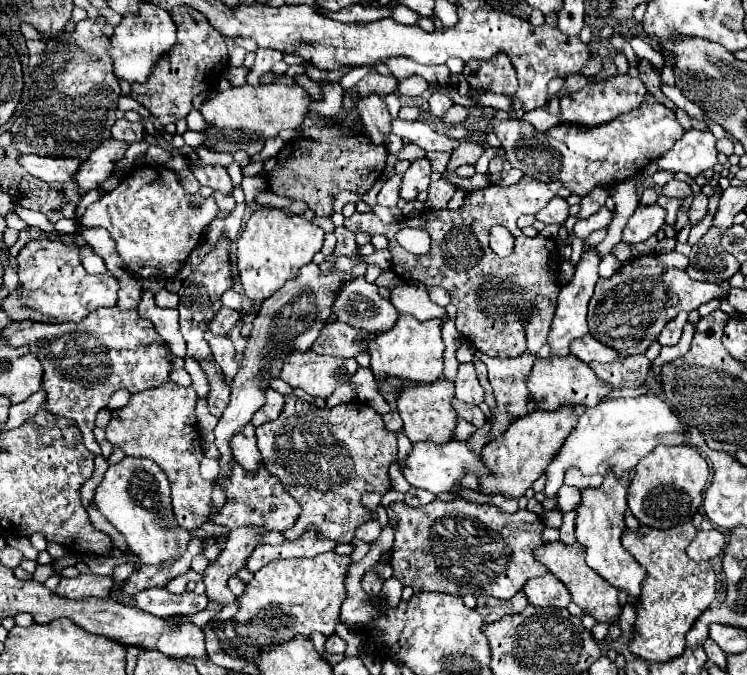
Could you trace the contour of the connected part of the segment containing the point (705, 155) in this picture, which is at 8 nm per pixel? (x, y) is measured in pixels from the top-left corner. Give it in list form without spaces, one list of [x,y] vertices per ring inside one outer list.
[[[690,129],[680,141],[676,141],[670,153],[656,159],[654,163],[658,165],[658,169],[666,169],[672,173],[684,171],[686,175],[696,177],[718,163],[716,137],[708,131]]]

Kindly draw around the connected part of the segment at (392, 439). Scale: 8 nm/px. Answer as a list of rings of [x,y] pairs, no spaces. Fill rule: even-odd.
[[[294,393],[284,397],[284,409],[278,419],[256,427],[258,449],[264,459],[264,467],[270,475],[278,477],[284,489],[298,501],[300,515],[292,527],[284,531],[288,539],[302,537],[306,531],[316,531],[318,535],[338,541],[350,543],[354,537],[354,529],[370,519],[370,513],[360,505],[360,497],[368,491],[376,491],[384,495],[390,489],[388,465],[396,461],[396,433],[384,427],[382,415],[374,409],[360,403],[344,403],[332,409],[314,407]]]

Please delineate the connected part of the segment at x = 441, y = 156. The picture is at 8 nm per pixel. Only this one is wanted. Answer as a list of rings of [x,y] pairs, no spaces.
[[[430,151],[430,153],[428,153],[428,159],[430,159],[430,163],[432,163],[432,171],[442,174],[442,171],[446,169],[448,157],[450,157],[450,153],[446,153],[446,151],[444,151],[444,153],[438,153],[438,151]]]

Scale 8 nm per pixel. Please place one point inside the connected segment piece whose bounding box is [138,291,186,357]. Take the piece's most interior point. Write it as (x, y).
(165, 320)

